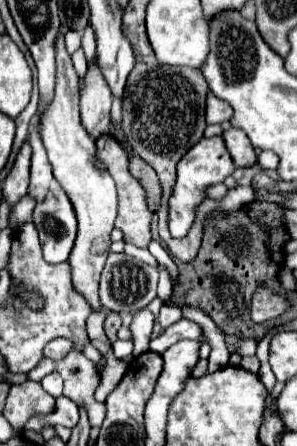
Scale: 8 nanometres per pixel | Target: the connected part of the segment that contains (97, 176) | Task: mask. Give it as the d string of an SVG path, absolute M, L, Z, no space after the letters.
M60 35L56 41L56 95L54 101L50 103L50 109L42 117L42 141L48 151L48 159L54 171L54 177L58 183L64 187L68 193L76 219L78 219L78 237L70 255L70 265L72 265L72 279L74 287L78 293L82 293L94 311L100 309L98 301L98 281L100 273L104 269L108 251L110 251L110 231L114 229L114 219L116 219L116 187L114 179L110 179L108 171L98 163L96 157L96 143L90 139L86 129L80 123L80 111L78 111L78 77L72 67L70 55L64 47L64 37Z

